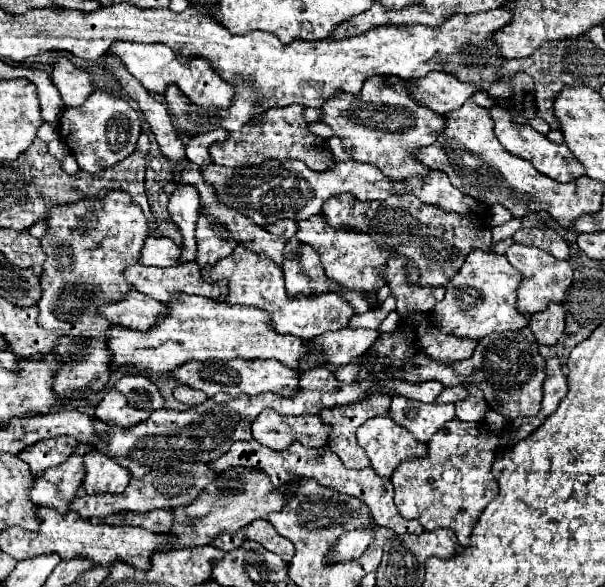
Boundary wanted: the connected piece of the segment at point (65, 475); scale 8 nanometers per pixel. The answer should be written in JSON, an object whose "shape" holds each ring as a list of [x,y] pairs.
{"shape":[[[77,442],[73,456],[59,464],[57,468],[49,468],[41,478],[35,478],[35,486],[31,488],[31,500],[37,506],[51,506],[57,512],[69,512],[69,504],[81,486],[83,476],[83,458],[85,452],[95,452],[89,444]]]}

